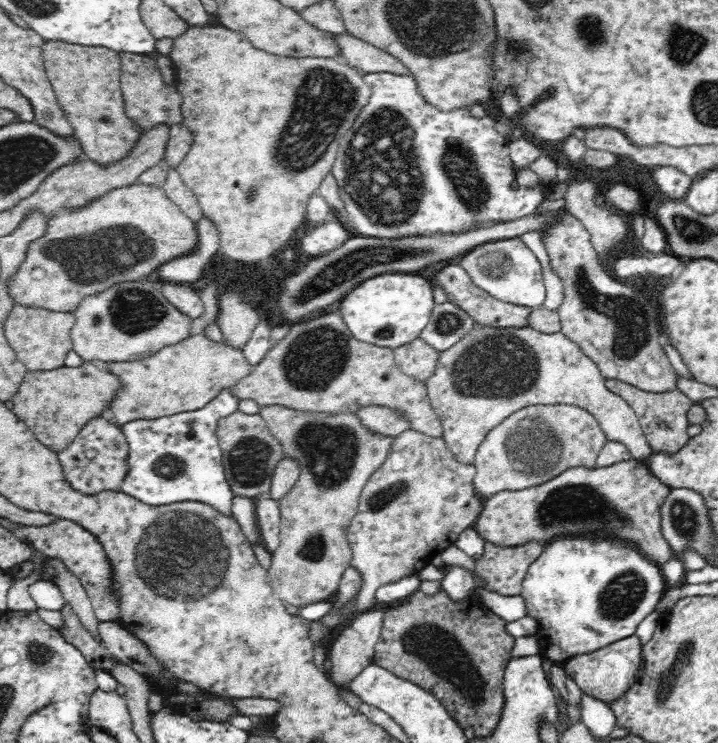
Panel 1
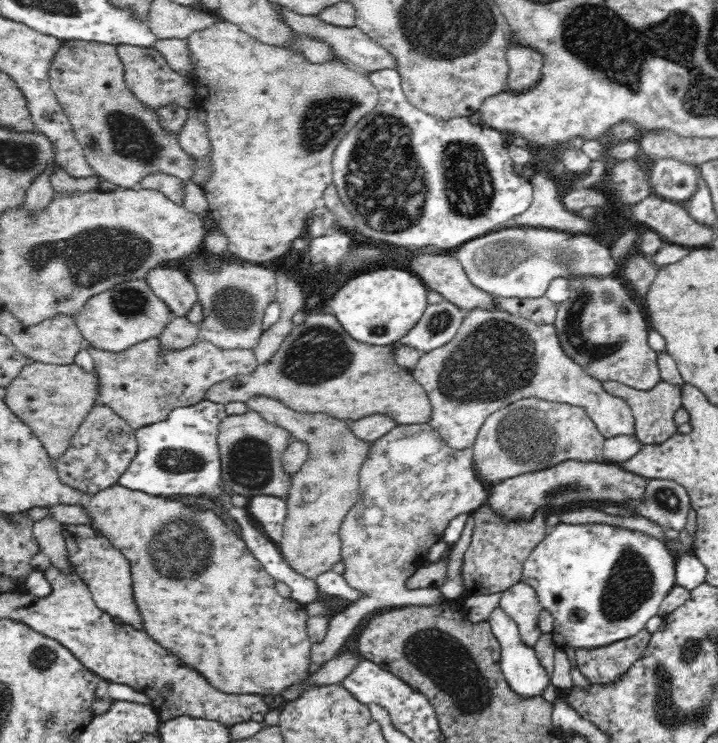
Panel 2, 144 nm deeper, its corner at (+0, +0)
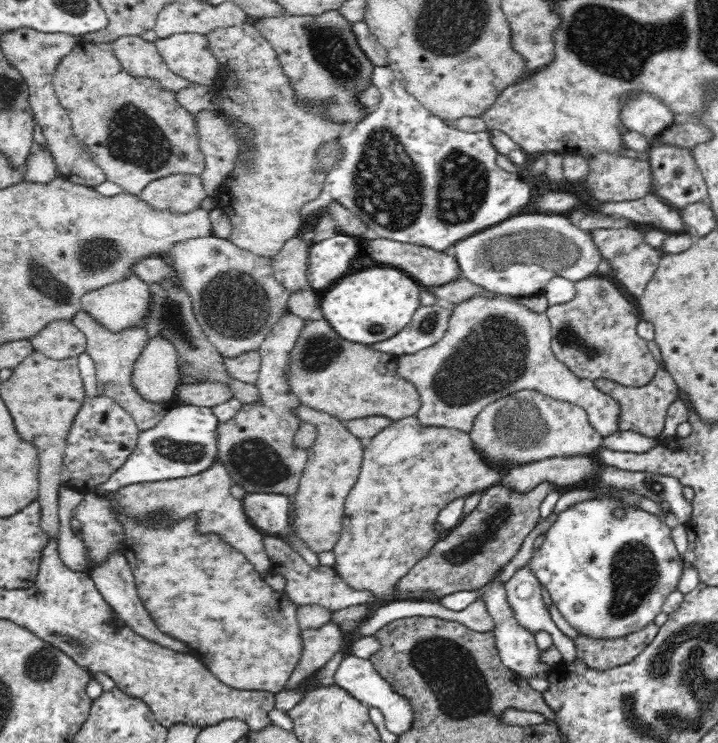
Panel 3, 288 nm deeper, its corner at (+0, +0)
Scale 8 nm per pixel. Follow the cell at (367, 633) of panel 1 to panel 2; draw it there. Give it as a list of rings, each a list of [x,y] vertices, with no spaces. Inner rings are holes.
[[[354,652],[338,654],[334,660],[330,660],[330,662],[324,664],[320,670],[316,670],[314,674],[310,674],[304,684],[294,684],[294,686],[290,686],[286,692],[282,692],[280,696],[274,696],[274,698],[276,698],[276,700],[286,700],[286,702],[296,702],[298,698],[302,698],[302,694],[304,694],[308,688],[340,686],[342,680],[352,672],[352,668],[356,666],[358,660],[360,660],[360,654],[354,654]]]

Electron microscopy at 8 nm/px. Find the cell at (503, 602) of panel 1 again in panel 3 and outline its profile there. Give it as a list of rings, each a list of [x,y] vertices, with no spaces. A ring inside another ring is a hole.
[[[530,562],[520,566],[514,572],[514,576],[508,578],[504,588],[508,594],[508,604],[514,610],[518,622],[530,632],[540,632],[540,630],[550,632],[554,638],[554,646],[558,648],[558,652],[562,652],[564,662],[574,664],[574,660],[578,658],[574,640],[570,640],[564,632],[560,632],[558,626],[552,622],[542,596],[542,586],[538,578],[532,574]]]

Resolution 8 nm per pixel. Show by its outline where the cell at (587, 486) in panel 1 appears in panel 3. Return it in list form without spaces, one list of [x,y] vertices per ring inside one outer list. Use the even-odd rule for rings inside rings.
[[[574,456],[574,458],[548,458],[534,464],[512,466],[510,472],[504,476],[502,484],[510,486],[512,490],[526,492],[536,488],[540,482],[550,482],[556,490],[566,492],[572,486],[582,484],[594,472],[598,474],[598,462],[590,456]]]

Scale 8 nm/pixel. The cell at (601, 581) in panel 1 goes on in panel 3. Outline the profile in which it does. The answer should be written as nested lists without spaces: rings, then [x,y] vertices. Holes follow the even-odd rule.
[[[602,482],[588,486],[588,490],[590,494],[594,492],[592,498],[574,502],[566,510],[558,512],[554,524],[544,534],[542,548],[530,560],[530,570],[538,582],[548,588],[552,602],[578,634],[590,638],[622,638],[648,626],[664,612],[664,600],[678,590],[678,582],[686,566],[672,538],[674,530],[664,522],[664,516],[646,512],[640,506],[626,504],[622,500],[622,496],[644,498],[642,494],[636,494],[632,488],[624,490]],[[616,508],[622,510],[622,516],[614,514]]]

